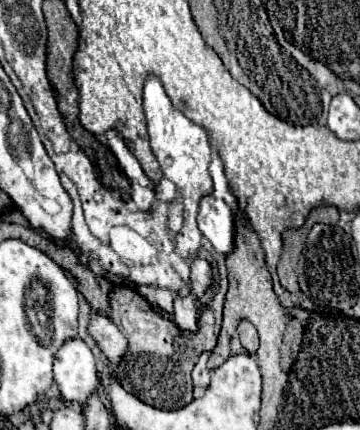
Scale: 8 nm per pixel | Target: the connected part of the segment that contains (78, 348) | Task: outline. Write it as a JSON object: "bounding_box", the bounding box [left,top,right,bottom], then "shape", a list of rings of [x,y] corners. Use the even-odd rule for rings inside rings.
{"bounding_box":[53,338,99,408],"shape":[[[79,338],[65,342],[65,346],[61,346],[61,350],[55,354],[53,372],[63,400],[85,408],[89,396],[97,390],[99,384],[95,358],[87,344]]]}

